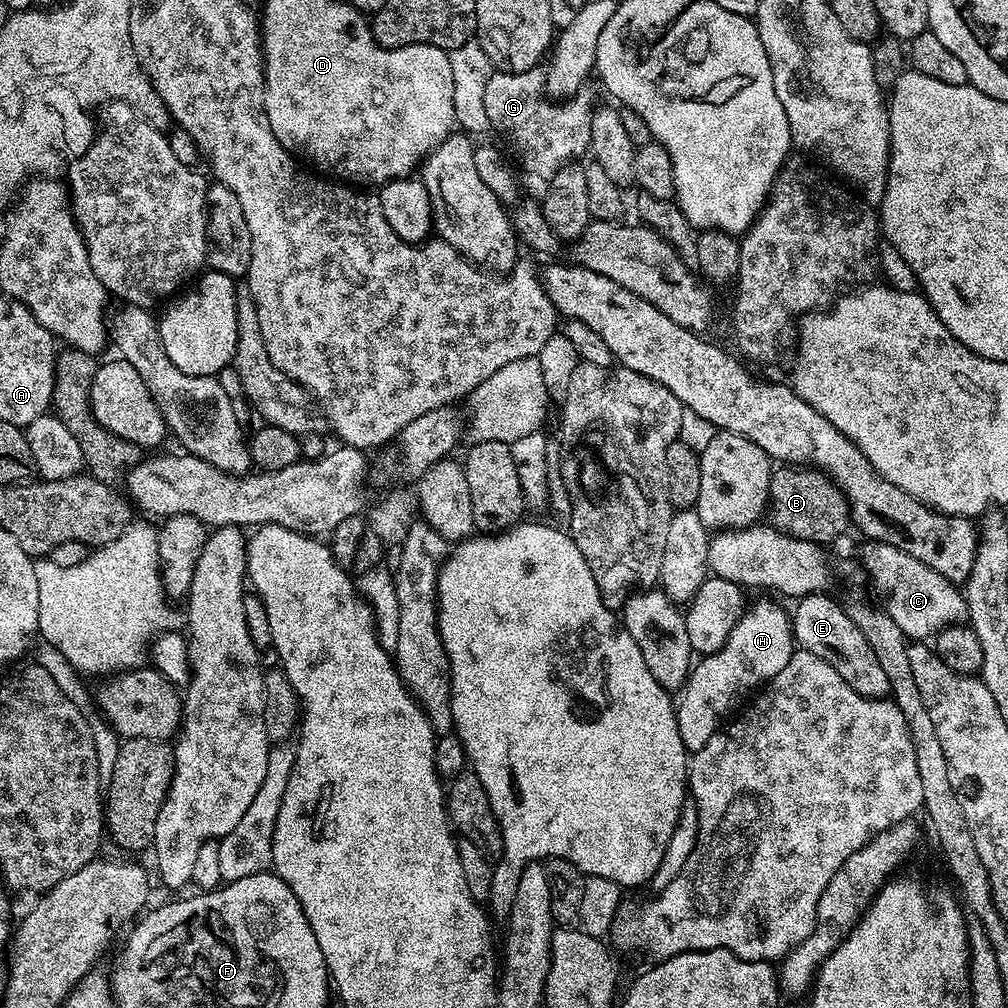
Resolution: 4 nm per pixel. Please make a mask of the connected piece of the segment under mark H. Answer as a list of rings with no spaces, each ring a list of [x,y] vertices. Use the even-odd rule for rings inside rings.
[[[756,600],[753,604],[751,601],[734,630],[730,630],[722,650],[709,656],[700,656],[693,663],[688,681],[678,693],[675,701],[678,734],[682,734],[685,750],[690,754],[702,750],[702,746],[710,742],[713,734],[757,689],[773,680],[778,670],[786,667],[793,651],[794,637],[789,609],[784,609],[772,600]]]

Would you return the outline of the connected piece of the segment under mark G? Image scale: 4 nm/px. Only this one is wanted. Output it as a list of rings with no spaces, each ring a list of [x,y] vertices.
[[[539,67],[531,68],[528,72],[493,71],[492,77],[486,82],[486,118],[493,129],[497,128],[506,139],[512,143],[516,156],[520,159],[519,167],[537,176],[541,182],[547,182],[560,168],[571,165],[575,156],[589,151],[590,122],[594,111],[594,103],[581,90],[575,96],[555,101],[549,98],[544,90],[544,72]]]

